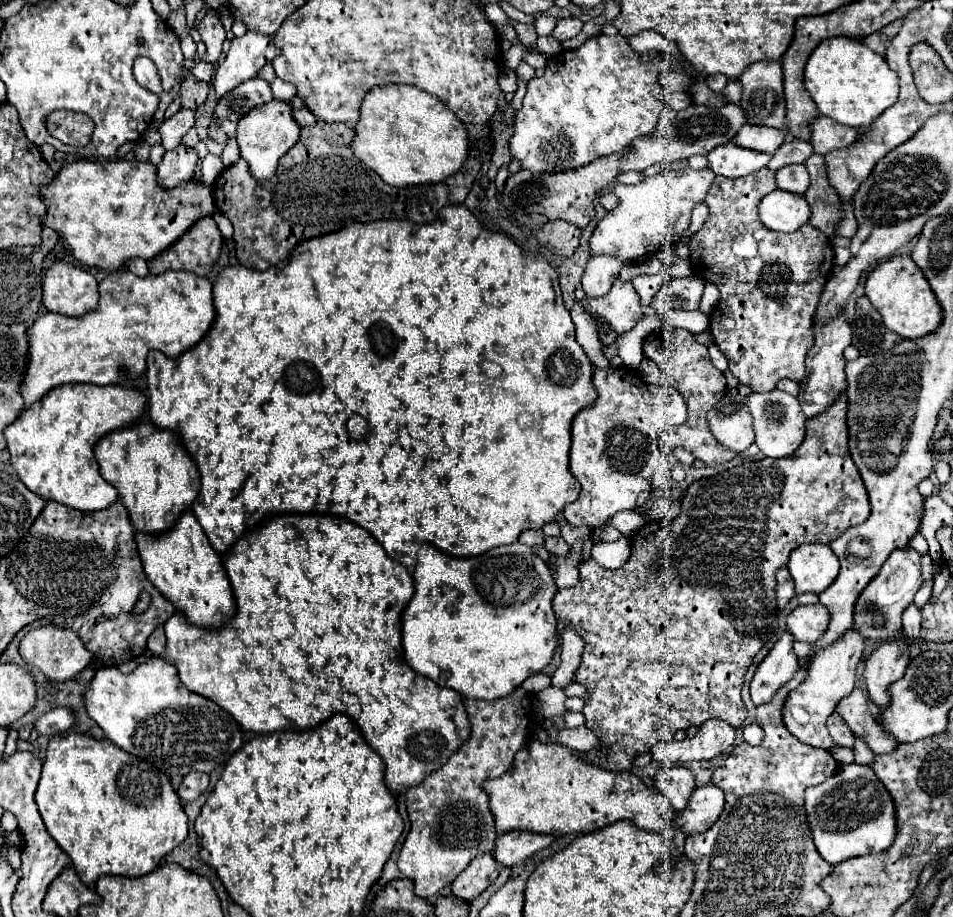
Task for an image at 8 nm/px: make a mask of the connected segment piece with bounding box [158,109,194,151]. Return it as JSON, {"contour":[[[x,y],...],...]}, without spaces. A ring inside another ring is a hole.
{"contour":[[[178,111],[170,119],[164,119],[160,125],[160,135],[162,135],[162,145],[164,149],[174,149],[180,145],[182,137],[188,133],[188,129],[194,125],[194,111]]]}

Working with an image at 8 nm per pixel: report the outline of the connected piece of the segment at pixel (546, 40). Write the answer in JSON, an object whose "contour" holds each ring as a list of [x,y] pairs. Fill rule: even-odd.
{"contour":[[[538,37],[536,45],[538,45],[538,51],[544,53],[544,55],[548,55],[548,57],[552,57],[552,55],[556,55],[556,53],[562,51],[562,45],[554,37]]]}

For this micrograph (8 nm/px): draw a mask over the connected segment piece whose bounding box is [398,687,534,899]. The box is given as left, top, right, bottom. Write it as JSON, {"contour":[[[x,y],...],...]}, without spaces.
{"contour":[[[522,687],[496,701],[466,699],[464,705],[472,725],[470,739],[462,743],[442,769],[406,791],[410,831],[398,855],[398,869],[402,877],[414,881],[418,897],[428,899],[436,895],[440,889],[452,885],[476,855],[494,851],[498,831],[482,783],[506,773],[512,767],[514,755],[526,745],[532,701],[532,693]]]}

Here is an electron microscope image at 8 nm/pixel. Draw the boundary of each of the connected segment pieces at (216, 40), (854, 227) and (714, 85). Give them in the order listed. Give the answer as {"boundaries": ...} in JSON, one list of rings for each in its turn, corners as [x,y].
{"boundaries":[[[[208,9],[204,19],[198,25],[198,33],[206,45],[206,53],[202,61],[206,63],[218,63],[220,53],[222,53],[222,43],[226,39],[226,31],[222,27],[222,21],[214,9]]],[[[842,203],[842,209],[844,209],[844,219],[838,223],[838,235],[842,237],[852,237],[856,231],[858,231],[858,223],[854,219],[854,211],[852,211],[852,205],[848,203]]],[[[716,74],[707,78],[707,84],[712,91],[721,93],[727,85],[728,80],[729,79],[725,75]]]]}

